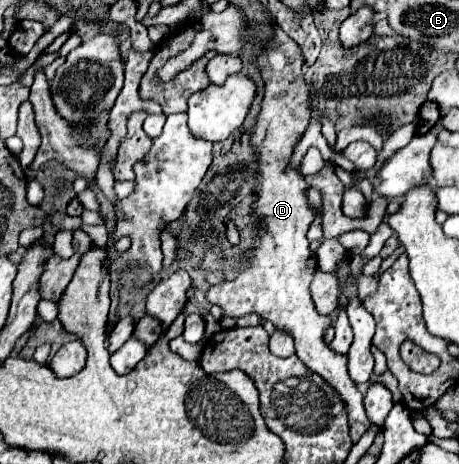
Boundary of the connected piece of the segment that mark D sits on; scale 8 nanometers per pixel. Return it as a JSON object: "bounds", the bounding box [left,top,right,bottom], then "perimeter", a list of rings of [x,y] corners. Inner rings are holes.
{"bounds":[207,18,369,442],"perimeter":[[[273,18],[271,24],[275,28],[275,34],[271,42],[263,48],[263,52],[257,56],[257,68],[265,82],[265,94],[257,124],[251,132],[251,144],[255,154],[259,156],[259,174],[257,186],[253,190],[255,200],[251,204],[251,210],[261,226],[257,226],[257,240],[253,244],[253,250],[237,256],[245,264],[245,268],[241,268],[241,274],[237,274],[237,278],[231,282],[211,286],[207,292],[207,300],[211,304],[219,304],[225,316],[239,318],[245,314],[257,314],[263,320],[273,322],[277,330],[289,332],[289,336],[293,336],[301,362],[339,392],[349,416],[351,440],[359,442],[369,424],[363,395],[355,388],[355,382],[347,374],[347,356],[335,354],[323,342],[323,332],[331,326],[331,318],[317,314],[309,294],[309,284],[317,270],[317,260],[309,252],[309,240],[305,238],[305,234],[317,212],[307,200],[309,184],[299,172],[299,166],[289,170],[293,150],[303,138],[303,132],[307,130],[311,120],[309,86],[303,78],[303,56],[299,46],[275,24]],[[275,48],[277,58],[269,58]]]}

